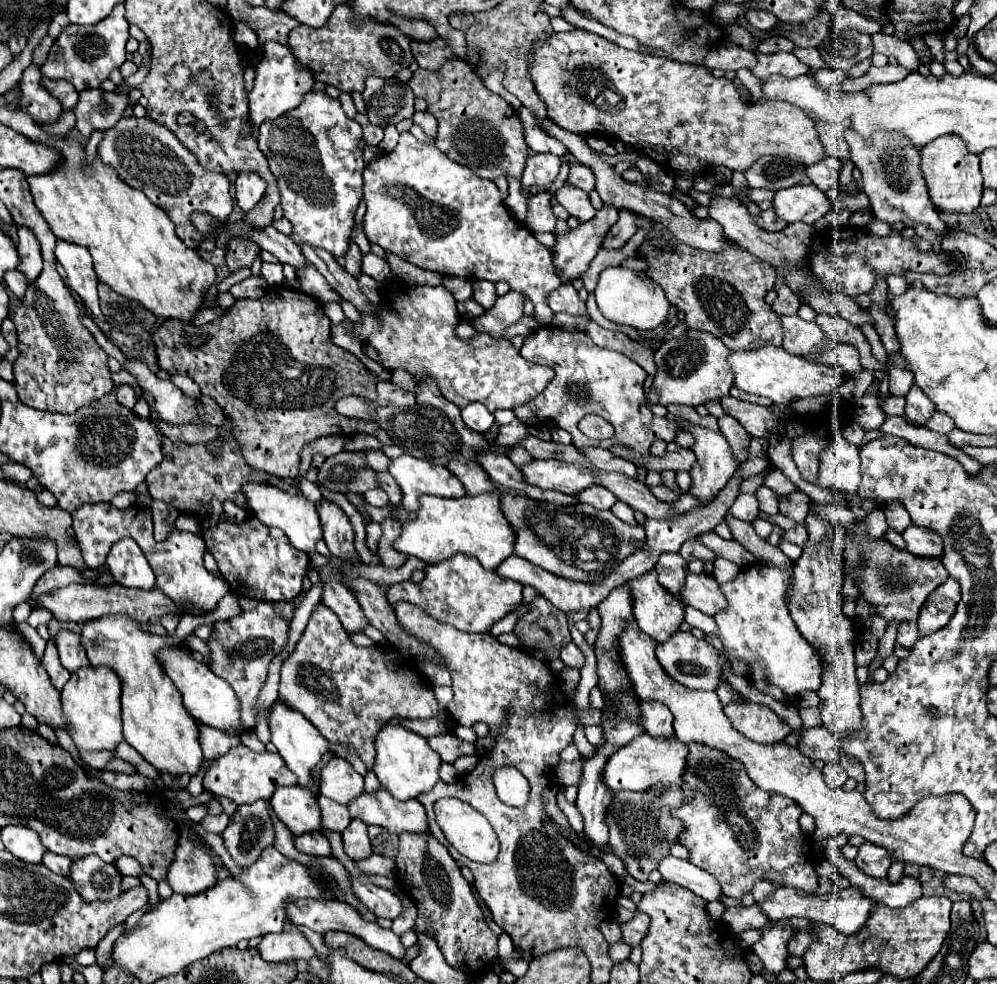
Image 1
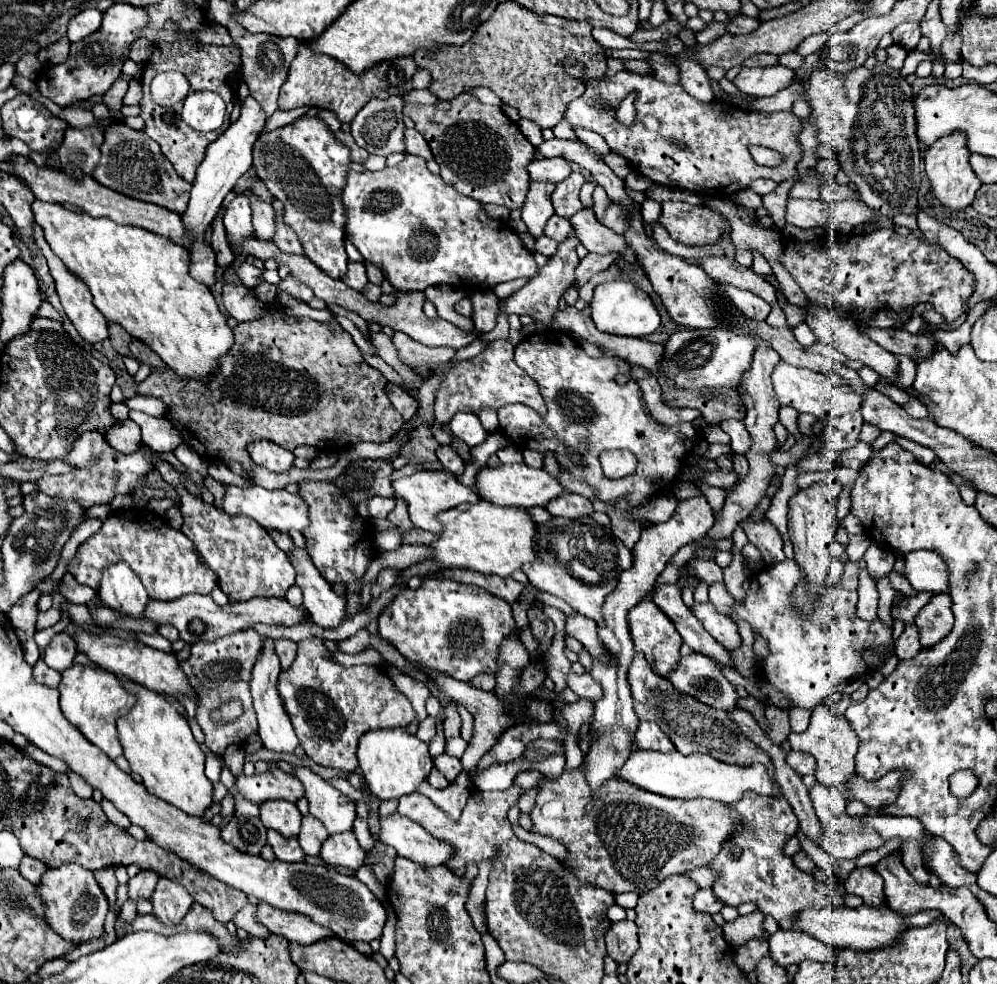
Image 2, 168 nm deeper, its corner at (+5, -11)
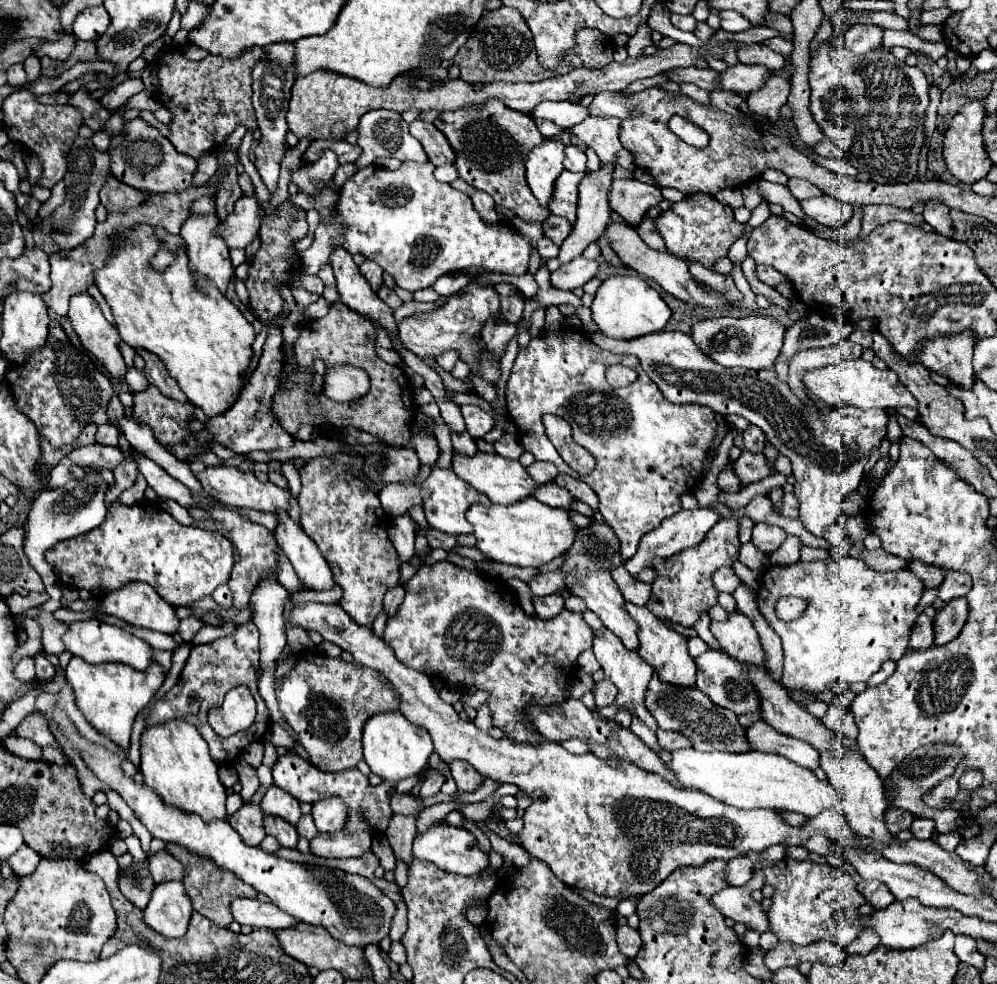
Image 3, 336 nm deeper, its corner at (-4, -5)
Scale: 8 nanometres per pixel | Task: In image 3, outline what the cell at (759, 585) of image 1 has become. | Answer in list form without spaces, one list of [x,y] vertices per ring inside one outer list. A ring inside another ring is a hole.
[[[843,557],[839,561],[813,561],[813,563],[793,563],[793,565],[777,565],[765,571],[763,575],[763,589],[757,595],[759,611],[781,637],[783,651],[785,651],[785,671],[781,677],[781,685],[789,689],[805,689],[805,691],[825,691],[835,681],[867,681],[885,661],[899,661],[909,649],[909,635],[913,625],[917,623],[919,613],[915,607],[923,595],[925,587],[921,587],[921,579],[911,573],[909,569],[879,573],[869,569],[861,559]],[[785,595],[799,595],[809,601],[807,611],[795,621],[781,621],[775,615],[775,603]]]

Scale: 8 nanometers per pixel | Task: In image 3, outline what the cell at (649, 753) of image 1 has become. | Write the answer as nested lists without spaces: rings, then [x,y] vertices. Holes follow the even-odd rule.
[[[693,747],[673,751],[673,759],[667,763],[677,775],[683,789],[701,789],[739,809],[773,809],[773,811],[795,811],[807,819],[819,815],[825,809],[841,809],[841,791],[829,781],[821,781],[813,771],[799,767],[775,753],[723,753],[711,751],[701,753]]]

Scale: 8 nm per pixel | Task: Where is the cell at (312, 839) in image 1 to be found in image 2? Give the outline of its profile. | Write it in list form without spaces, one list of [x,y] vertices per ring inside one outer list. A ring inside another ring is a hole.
[[[268,831],[268,841],[280,861],[288,861],[288,863],[304,861],[304,851],[298,845],[298,839],[284,839],[276,831]]]

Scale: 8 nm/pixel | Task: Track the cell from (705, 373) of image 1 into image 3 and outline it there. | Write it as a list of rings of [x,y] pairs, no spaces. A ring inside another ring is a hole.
[[[749,315],[743,319],[733,317],[713,317],[693,325],[693,341],[705,351],[713,361],[725,367],[745,367],[745,369],[771,369],[779,351],[783,347],[785,327],[771,315]]]

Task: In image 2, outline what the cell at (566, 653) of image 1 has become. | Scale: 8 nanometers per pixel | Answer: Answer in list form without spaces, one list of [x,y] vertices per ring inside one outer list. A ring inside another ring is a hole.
[[[570,673],[568,675],[568,687],[578,697],[586,697],[590,701],[596,701],[596,697],[600,697],[600,685],[596,685],[596,681],[592,681],[592,677],[588,677],[588,673],[582,673],[582,675]]]

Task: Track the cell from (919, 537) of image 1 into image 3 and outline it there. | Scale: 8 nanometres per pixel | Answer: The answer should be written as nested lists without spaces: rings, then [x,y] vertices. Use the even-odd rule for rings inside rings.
[[[947,571],[947,577],[939,587],[939,599],[949,603],[951,599],[965,597],[971,591],[971,587],[973,587],[973,581],[969,579],[969,575],[957,573],[957,571]]]

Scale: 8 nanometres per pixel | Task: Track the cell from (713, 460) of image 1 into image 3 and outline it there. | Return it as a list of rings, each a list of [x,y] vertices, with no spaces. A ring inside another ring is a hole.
[[[681,509],[677,515],[665,519],[657,529],[649,531],[641,543],[639,543],[639,549],[637,553],[633,555],[633,559],[629,559],[629,563],[625,563],[627,571],[631,575],[637,575],[639,571],[643,571],[645,567],[649,567],[649,559],[653,557],[671,557],[683,549],[689,549],[689,547],[695,547],[697,543],[701,543],[705,539],[705,535],[709,533],[709,529],[719,521],[719,513],[713,511],[713,509],[695,509],[695,511],[685,511]]]

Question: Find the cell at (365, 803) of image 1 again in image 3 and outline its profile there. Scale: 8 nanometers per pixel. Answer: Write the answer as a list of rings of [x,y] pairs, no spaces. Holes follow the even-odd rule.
[[[431,825],[423,835],[413,841],[413,855],[423,861],[431,861],[445,871],[459,873],[459,875],[477,875],[489,865],[489,855],[481,851],[473,833],[463,827],[453,825]]]

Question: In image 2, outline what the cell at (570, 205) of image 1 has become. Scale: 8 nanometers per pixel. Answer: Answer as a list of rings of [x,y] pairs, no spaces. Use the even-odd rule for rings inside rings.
[[[580,209],[578,213],[574,213],[570,217],[570,223],[574,227],[574,233],[578,237],[578,241],[592,253],[620,253],[624,259],[628,259],[630,263],[636,263],[636,259],[632,257],[632,249],[628,249],[626,241],[622,235],[612,233],[608,227],[600,225],[594,217],[592,209]]]

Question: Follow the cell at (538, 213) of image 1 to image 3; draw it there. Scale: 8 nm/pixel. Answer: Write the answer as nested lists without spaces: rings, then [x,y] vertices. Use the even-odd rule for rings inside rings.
[[[543,137],[543,143],[533,147],[525,157],[525,179],[537,201],[547,207],[553,195],[553,183],[563,171],[565,145],[557,137]]]

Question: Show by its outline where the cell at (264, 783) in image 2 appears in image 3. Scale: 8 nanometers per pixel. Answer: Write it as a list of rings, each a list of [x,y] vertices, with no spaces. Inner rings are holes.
[[[289,751],[287,755],[277,757],[273,765],[273,783],[281,787],[283,791],[291,793],[301,803],[317,803],[321,799],[339,797],[347,805],[347,811],[349,811],[349,817],[345,821],[345,831],[349,833],[367,831],[373,837],[383,837],[393,817],[389,799],[391,799],[391,791],[395,791],[395,783],[383,781],[379,785],[371,785],[369,779],[359,769],[351,769],[345,773],[325,773],[313,767],[309,761],[305,761],[297,753]]]

